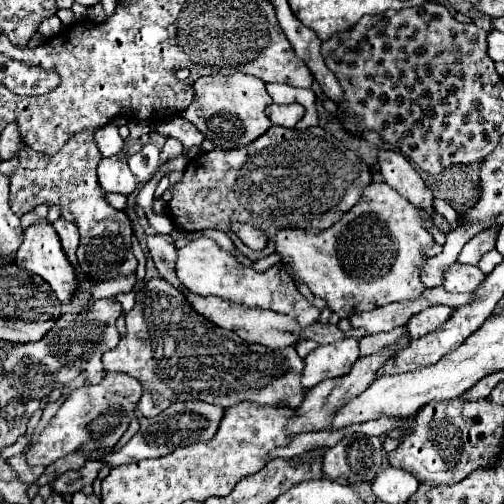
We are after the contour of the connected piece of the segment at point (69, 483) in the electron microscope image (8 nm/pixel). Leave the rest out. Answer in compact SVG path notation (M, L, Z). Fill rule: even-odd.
M89 461L79 471L67 471L59 479L55 479L53 491L57 491L59 495L73 495L73 493L77 493L77 491L81 491L81 487L91 485L95 481L95 477L97 477L101 467L103 467L101 461Z

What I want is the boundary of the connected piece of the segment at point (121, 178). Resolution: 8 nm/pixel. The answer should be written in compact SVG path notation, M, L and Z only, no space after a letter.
M115 157L103 159L99 163L99 183L107 193L121 193L131 195L137 189L137 177L129 171L125 161L117 161Z

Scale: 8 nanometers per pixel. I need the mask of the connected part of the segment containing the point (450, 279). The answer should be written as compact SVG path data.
M453 263L445 271L443 287L447 291L451 291L451 293L463 293L463 291L469 291L471 293L477 285L481 285L483 279L485 279L485 275L483 275L483 271L479 267Z

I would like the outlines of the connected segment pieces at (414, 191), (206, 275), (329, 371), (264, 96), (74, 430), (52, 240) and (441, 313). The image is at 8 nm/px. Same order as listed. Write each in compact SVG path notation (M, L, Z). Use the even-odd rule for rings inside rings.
M379 149L379 165L381 165L381 175L389 183L389 187L397 189L399 195L409 199L409 203L413 203L425 215L425 227L429 227L429 231L433 231L433 239L439 245L443 245L445 233L433 221L433 213L435 213L433 195L425 187L423 179L413 169L413 165L401 153L389 149Z
M199 237L191 241L189 245L185 245L183 249L179 249L177 277L195 295L217 295L245 307L261 307L261 309L285 313L285 315L295 317L303 327L313 325L321 313L297 291L295 281L287 275L285 269L281 269L279 265L273 265L271 269L259 273L253 267L241 265L229 251L223 251L209 237Z
M341 339L331 345L319 345L305 357L301 371L301 385L315 387L325 379L345 375L349 367L359 359L359 345L355 339Z
M243 73L203 75L193 83L193 87L195 99L185 109L185 113L181 113L181 117L191 121L215 147L221 149L245 147L271 127L271 121L265 115L265 109L267 105L271 105L271 99L261 79Z
M107 373L101 383L75 389L59 413L49 421L45 431L41 431L35 445L29 447L29 465L51 465L77 449L97 451L113 447L123 437L129 423L135 419L133 409L141 393L143 385L125 373Z
M41 219L35 225L31 225L29 229L25 229L25 237L23 237L23 243L15 255L15 263L17 263L17 267L43 277L51 285L51 289L55 291L55 295L61 303L69 303L79 289L79 279L73 271L73 267L69 267L69 261L61 249L59 237L57 237L55 229L45 219Z
M435 305L435 307L423 309L421 313L413 315L413 317L407 321L407 327L409 327L409 335L411 335L411 339L419 339L419 337L427 335L429 331L441 327L441 325L445 323L445 319L449 319L451 313L453 313L451 307Z

